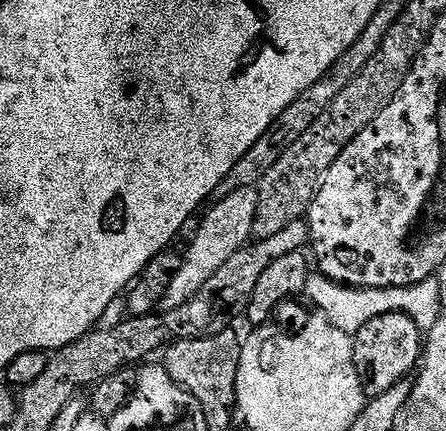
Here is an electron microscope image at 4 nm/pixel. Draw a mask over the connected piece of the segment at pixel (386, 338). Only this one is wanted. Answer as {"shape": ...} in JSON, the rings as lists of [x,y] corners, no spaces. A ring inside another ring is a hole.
{"shape":[[[388,313],[387,315],[379,315],[375,319],[371,319],[368,321],[365,325],[362,325],[360,329],[356,330],[352,334],[353,337],[353,369],[351,365],[351,373],[352,376],[355,378],[357,376],[357,381],[359,384],[361,384],[361,389],[363,392],[366,393],[366,398],[372,399],[372,398],[380,398],[395,381],[399,380],[401,376],[404,375],[404,373],[409,373],[413,369],[413,364],[416,363],[416,361],[419,361],[419,341],[416,341],[417,337],[417,329],[412,320],[410,318],[406,317],[404,313]]]}

